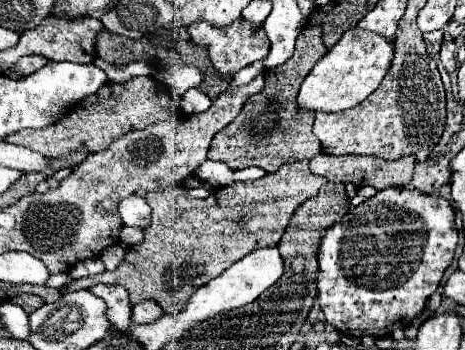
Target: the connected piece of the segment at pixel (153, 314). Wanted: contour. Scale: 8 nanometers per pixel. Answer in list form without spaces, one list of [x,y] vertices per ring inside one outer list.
[[[141,301],[139,305],[133,305],[133,323],[151,323],[159,315],[163,315],[163,311],[155,305],[155,301]]]

